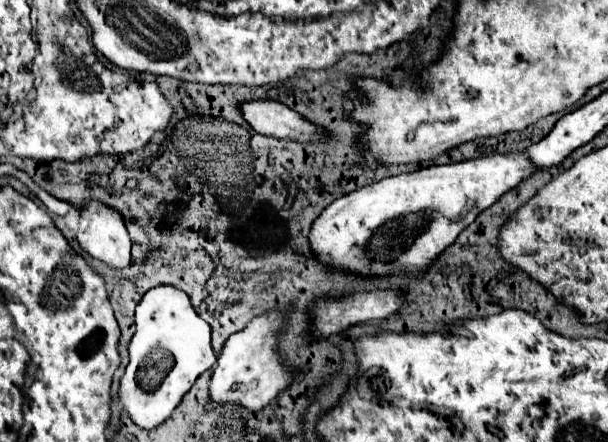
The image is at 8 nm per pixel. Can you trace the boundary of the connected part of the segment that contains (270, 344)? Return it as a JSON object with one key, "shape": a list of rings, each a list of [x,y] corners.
{"shape":[[[277,310],[255,318],[245,330],[235,332],[223,344],[217,358],[217,368],[209,380],[209,398],[215,404],[233,404],[249,412],[263,410],[279,392],[289,386],[289,374],[283,360],[275,352],[277,332],[281,330],[283,316]]]}

